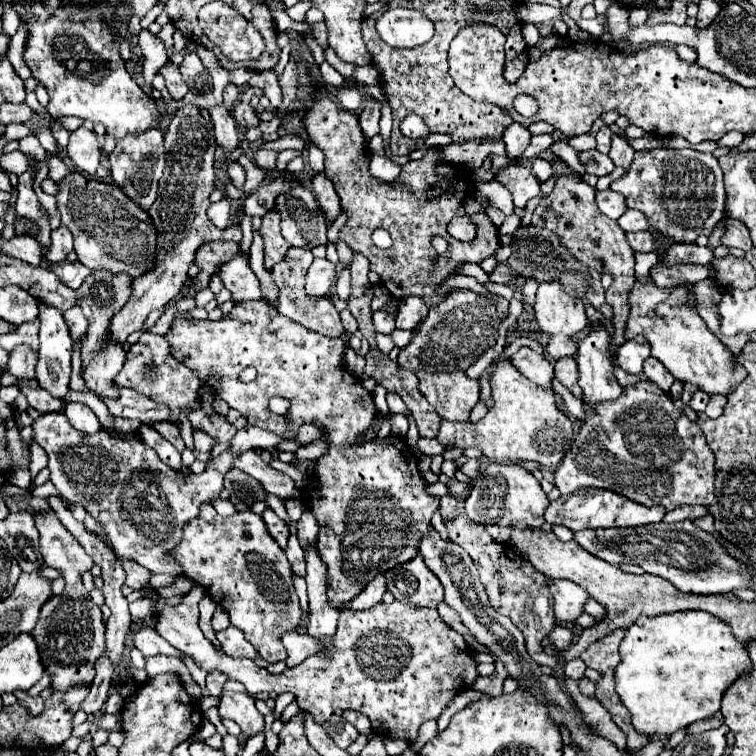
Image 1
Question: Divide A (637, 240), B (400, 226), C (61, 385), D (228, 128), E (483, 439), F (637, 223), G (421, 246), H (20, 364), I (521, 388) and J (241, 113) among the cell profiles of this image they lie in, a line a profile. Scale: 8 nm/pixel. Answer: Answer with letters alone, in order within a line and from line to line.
A
B G
C
D
E I
F
H
J

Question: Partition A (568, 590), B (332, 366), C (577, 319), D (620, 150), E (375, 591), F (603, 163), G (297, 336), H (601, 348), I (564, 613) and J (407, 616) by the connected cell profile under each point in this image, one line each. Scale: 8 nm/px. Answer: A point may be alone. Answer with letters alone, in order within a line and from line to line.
A I
B G
C
D
E
F
H
J

